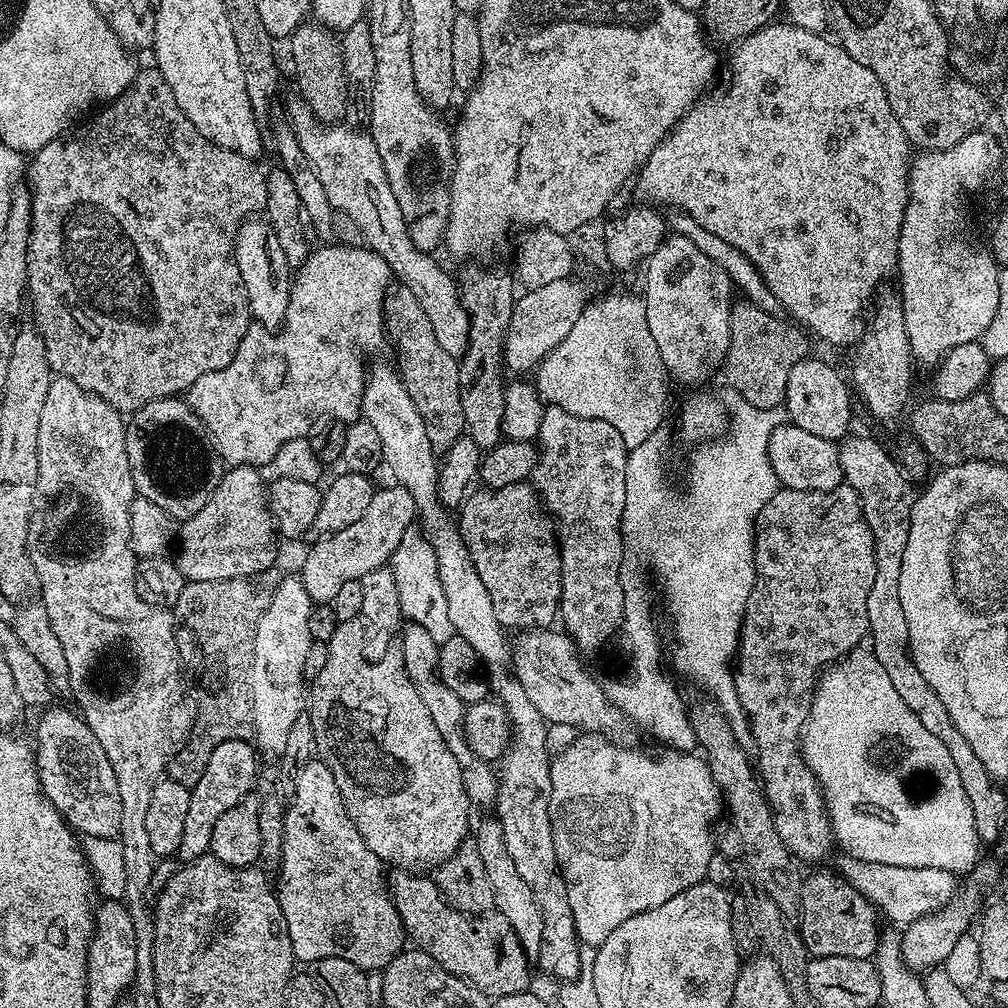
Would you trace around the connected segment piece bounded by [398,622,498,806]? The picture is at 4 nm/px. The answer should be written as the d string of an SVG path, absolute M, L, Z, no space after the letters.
M408 622L403 625L402 637L404 641L399 641L398 647L404 651L404 669L409 678L414 682L418 690L418 698L422 698L422 703L426 705L426 710L430 713L430 718L434 718L434 724L438 726L438 732L450 746L450 750L458 758L458 766L462 766L462 778L466 786L466 794L472 799L473 805L491 805L496 799L496 789L498 785L498 772L489 761L478 758L468 748L468 740L464 737L464 709L466 705L446 682L442 682L440 677L440 667L438 658L440 657L440 645L422 630L422 626Z

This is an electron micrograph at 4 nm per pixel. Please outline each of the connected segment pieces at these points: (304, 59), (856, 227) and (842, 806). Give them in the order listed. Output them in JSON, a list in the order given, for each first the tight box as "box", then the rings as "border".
[{"box":[290,22,350,124],"border":[[[305,22],[296,27],[290,37],[290,43],[292,43],[292,68],[296,71],[299,97],[312,107],[314,114],[324,124],[341,123],[349,115],[350,101],[346,74],[342,66],[340,36],[319,22]]]},{"box":[635,22,910,346],"border":[[[773,22],[765,26],[765,28],[759,28],[757,32],[751,32],[749,36],[745,36],[743,40],[739,41],[739,43],[731,49],[733,52],[732,61],[728,64],[728,85],[726,85],[725,88],[718,89],[717,92],[715,92],[715,90],[709,91],[707,95],[697,100],[696,105],[672,127],[671,132],[669,132],[663,142],[654,149],[650,154],[650,158],[646,161],[643,168],[640,169],[638,179],[635,181],[635,184],[637,183],[636,192],[644,199],[641,201],[651,202],[656,206],[669,204],[667,206],[669,209],[690,214],[694,218],[694,222],[698,222],[698,226],[710,230],[710,234],[718,234],[718,238],[723,238],[725,242],[730,242],[730,246],[734,246],[734,250],[742,250],[742,254],[746,254],[746,258],[750,258],[750,262],[754,262],[758,274],[762,274],[762,278],[766,282],[770,294],[774,294],[774,298],[780,304],[781,309],[783,309],[793,321],[796,321],[802,328],[811,333],[813,337],[821,336],[828,344],[848,344],[848,346],[852,346],[855,345],[856,341],[860,338],[862,331],[860,315],[863,314],[864,307],[868,304],[868,299],[870,299],[872,295],[874,295],[873,297],[877,295],[876,287],[878,287],[883,280],[888,280],[891,276],[893,279],[898,272],[896,266],[896,259],[898,258],[898,238],[902,230],[904,211],[908,205],[908,170],[910,167],[910,155],[908,156],[908,151],[910,151],[910,145],[906,134],[902,130],[902,126],[898,126],[898,118],[894,118],[894,110],[890,110],[890,102],[886,98],[886,90],[882,90],[882,82],[878,82],[878,78],[874,78],[874,74],[870,74],[870,70],[866,70],[866,66],[862,66],[862,62],[854,62],[854,58],[850,58],[850,54],[846,54],[844,47],[835,39],[827,40],[827,35],[811,32],[805,28],[799,28],[797,24],[791,22],[780,23],[781,22]]]},{"box":[802,646,982,874],"border":[[[859,646],[850,649],[841,660],[829,664],[816,681],[816,692],[812,695],[812,705],[808,715],[808,723],[804,725],[802,733],[802,751],[804,761],[816,775],[816,781],[824,789],[824,806],[828,810],[828,817],[832,823],[832,835],[835,843],[844,847],[847,855],[858,858],[862,862],[880,862],[886,866],[930,866],[938,870],[946,870],[957,874],[971,873],[981,859],[982,841],[978,838],[978,830],[974,830],[974,810],[970,810],[970,798],[966,798],[966,790],[962,790],[962,782],[958,779],[958,769],[946,751],[946,746],[934,738],[934,734],[926,731],[926,726],[918,722],[918,717],[906,707],[906,702],[898,698],[886,670],[874,658],[871,647]]]}]

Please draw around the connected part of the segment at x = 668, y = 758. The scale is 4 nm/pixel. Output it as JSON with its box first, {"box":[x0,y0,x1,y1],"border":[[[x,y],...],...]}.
{"box":[550,734,722,946],"border":[[[582,734],[572,746],[554,756],[550,770],[550,826],[554,834],[554,850],[560,863],[560,873],[566,882],[566,890],[570,894],[570,910],[574,910],[574,926],[576,936],[581,945],[599,946],[626,922],[626,918],[634,918],[634,914],[642,914],[646,910],[654,910],[654,906],[662,906],[662,902],[670,902],[674,894],[682,894],[690,886],[701,883],[706,877],[706,866],[710,866],[710,858],[714,855],[714,828],[712,823],[722,816],[722,797],[720,787],[710,772],[707,761],[692,752],[664,750],[661,756],[651,756],[648,752],[639,752],[636,748],[623,748],[615,744],[612,738],[604,734]]]}

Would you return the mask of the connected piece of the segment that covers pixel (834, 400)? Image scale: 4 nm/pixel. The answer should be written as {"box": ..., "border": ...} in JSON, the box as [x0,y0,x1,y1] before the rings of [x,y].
{"box":[782,360,854,442],"border":[[[799,360],[794,370],[790,370],[790,378],[786,378],[786,394],[782,407],[787,419],[802,430],[815,434],[817,438],[837,442],[843,440],[851,429],[848,427],[852,424],[852,400],[854,404],[849,381],[845,377],[844,380],[840,377],[839,370],[824,360]]]}

